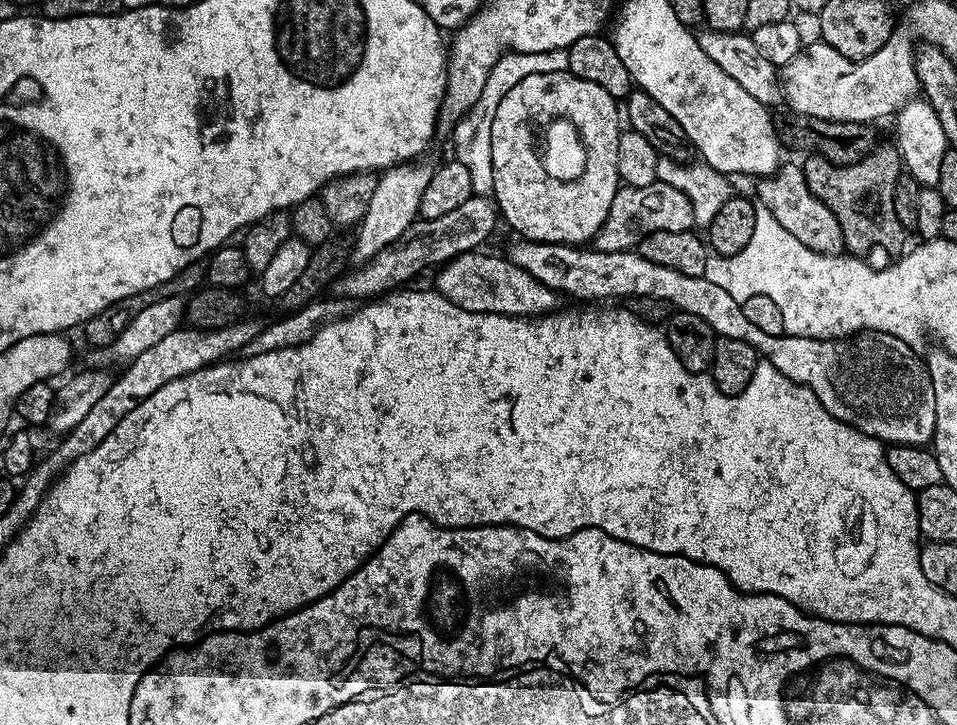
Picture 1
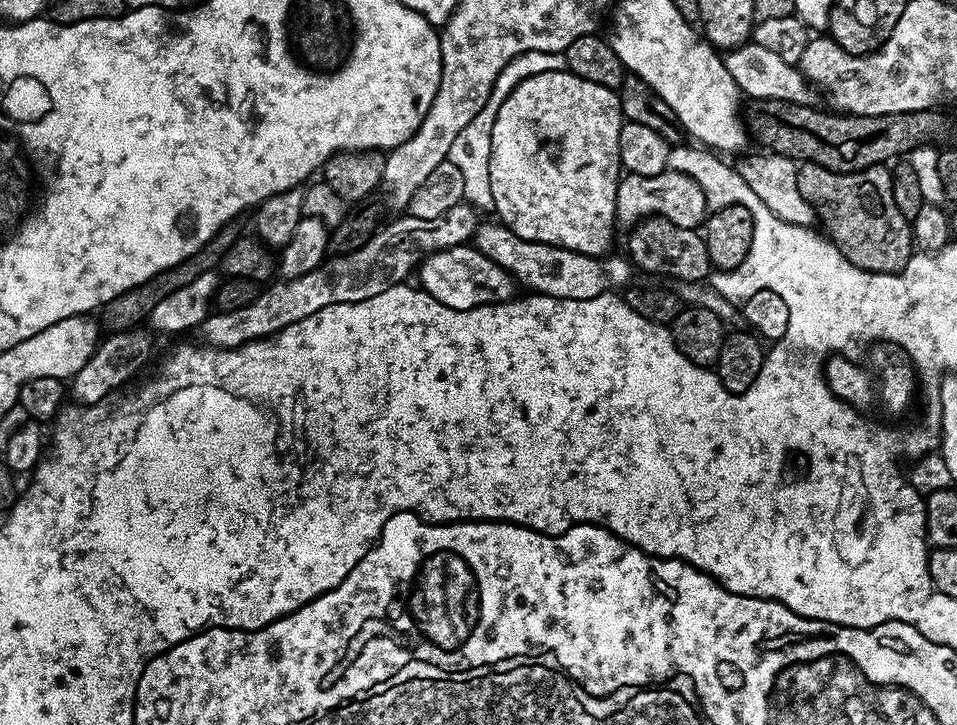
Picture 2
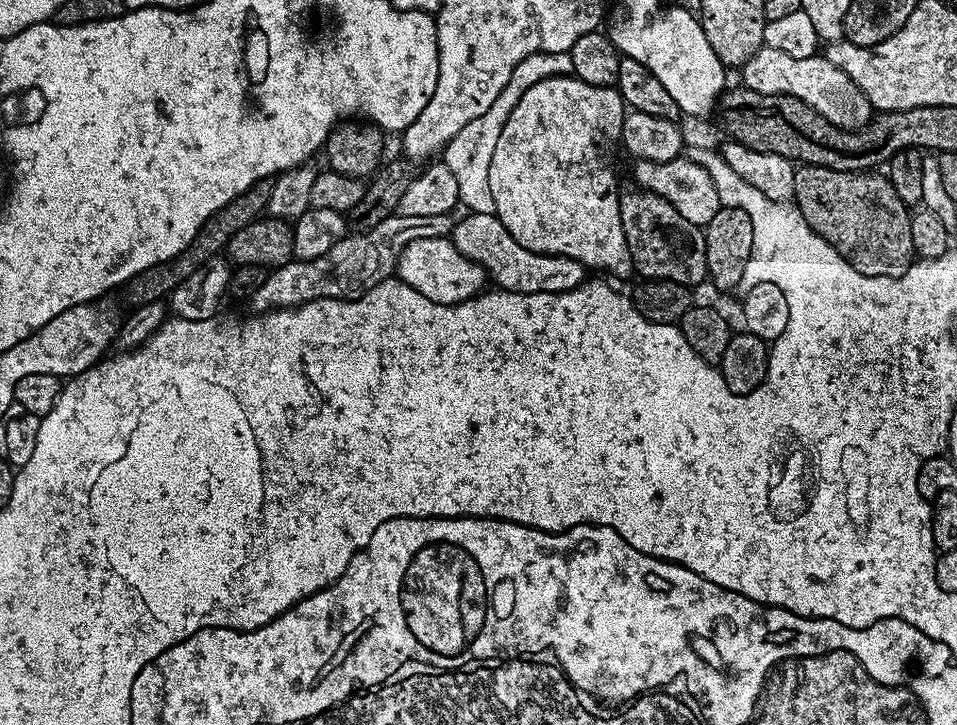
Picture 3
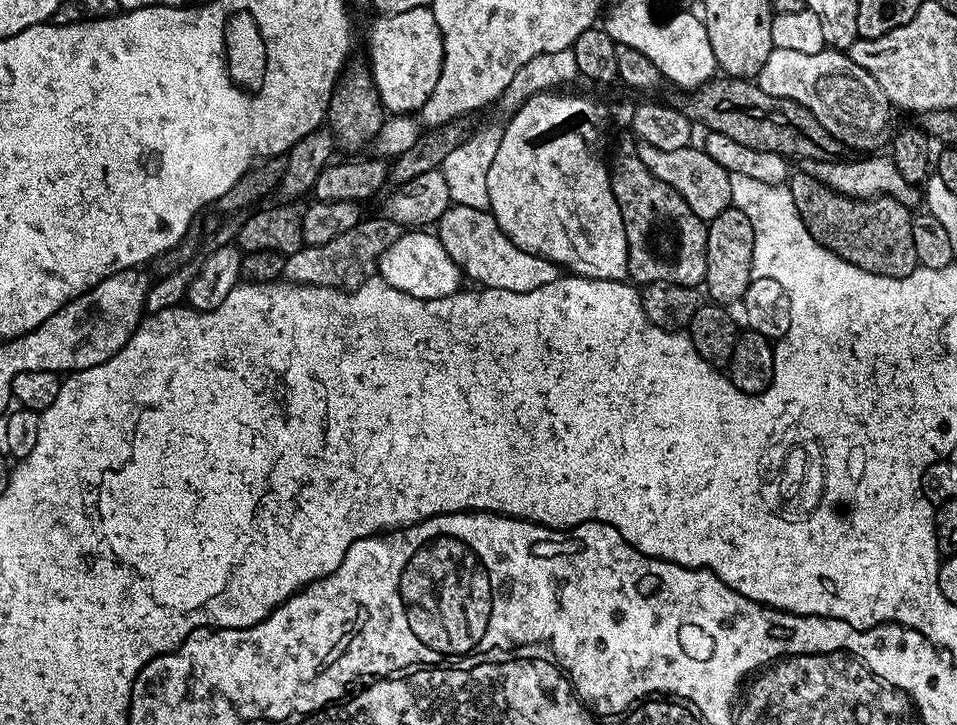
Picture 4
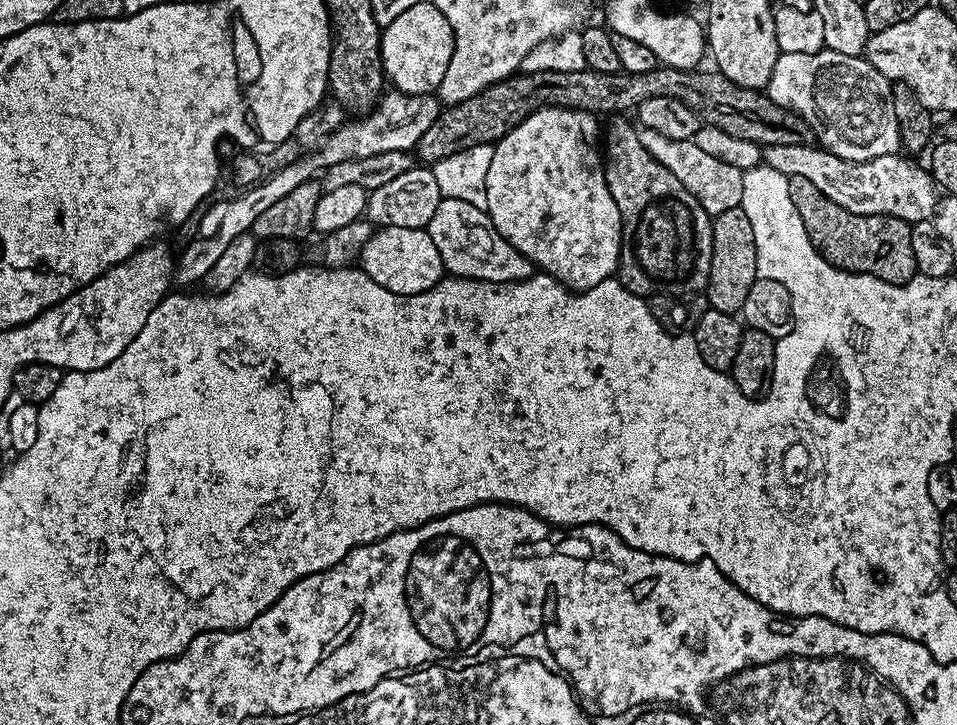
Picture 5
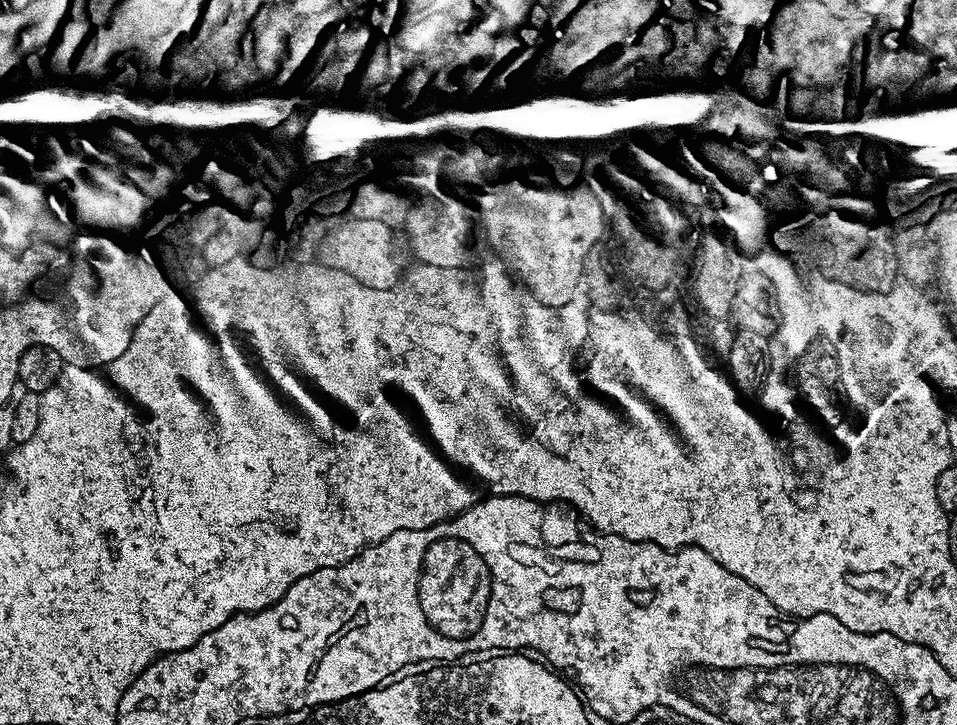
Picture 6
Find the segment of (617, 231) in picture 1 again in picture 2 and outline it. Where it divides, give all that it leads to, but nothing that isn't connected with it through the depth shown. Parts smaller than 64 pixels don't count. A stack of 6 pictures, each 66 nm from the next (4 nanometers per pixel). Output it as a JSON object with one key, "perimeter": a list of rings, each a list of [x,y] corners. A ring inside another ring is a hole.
{"perimeter":[[[671,170],[653,176],[625,175],[616,191],[616,223],[621,229],[628,230],[641,218],[663,216],[674,222],[674,226],[699,229],[709,215],[706,196],[702,186],[681,172]]]}

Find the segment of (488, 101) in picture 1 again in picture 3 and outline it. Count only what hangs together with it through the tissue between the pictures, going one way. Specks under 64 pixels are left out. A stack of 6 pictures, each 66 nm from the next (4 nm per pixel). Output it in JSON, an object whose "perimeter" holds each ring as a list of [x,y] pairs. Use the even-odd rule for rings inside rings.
{"perimeter":[[[539,52],[522,62],[518,62],[512,67],[510,82],[502,86],[502,94],[494,98],[494,103],[490,105],[490,110],[482,114],[482,118],[474,118],[474,122],[466,122],[458,134],[447,144],[442,153],[442,162],[450,166],[450,171],[454,173],[454,178],[458,181],[458,194],[460,204],[468,207],[469,213],[493,214],[494,194],[490,194],[490,158],[494,158],[494,146],[498,146],[498,138],[502,135],[502,126],[506,126],[506,118],[518,106],[518,98],[530,90],[538,82],[542,82],[551,76],[571,76],[573,75],[571,54],[566,52]]]}

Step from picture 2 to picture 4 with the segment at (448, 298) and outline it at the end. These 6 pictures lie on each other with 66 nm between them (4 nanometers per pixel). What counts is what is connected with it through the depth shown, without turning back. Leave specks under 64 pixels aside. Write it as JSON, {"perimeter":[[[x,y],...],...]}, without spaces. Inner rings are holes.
{"perimeter":[[[422,228],[405,231],[377,261],[378,274],[384,281],[389,282],[396,290],[423,300],[448,297],[458,292],[463,285],[461,282],[464,282],[463,272],[442,246],[439,235],[428,232],[431,231]]]}

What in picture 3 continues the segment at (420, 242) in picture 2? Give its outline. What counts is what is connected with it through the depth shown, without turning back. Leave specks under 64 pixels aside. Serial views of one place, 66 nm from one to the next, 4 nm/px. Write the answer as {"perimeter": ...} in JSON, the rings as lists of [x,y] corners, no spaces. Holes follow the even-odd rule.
{"perimeter":[[[393,214],[387,216],[369,232],[353,231],[336,240],[330,250],[313,260],[291,259],[288,264],[273,267],[265,275],[262,286],[250,297],[251,311],[256,314],[277,308],[295,308],[311,300],[355,300],[369,287],[389,279],[397,271],[403,248],[420,238],[447,237],[454,227],[451,215],[434,218],[414,218]]]}

